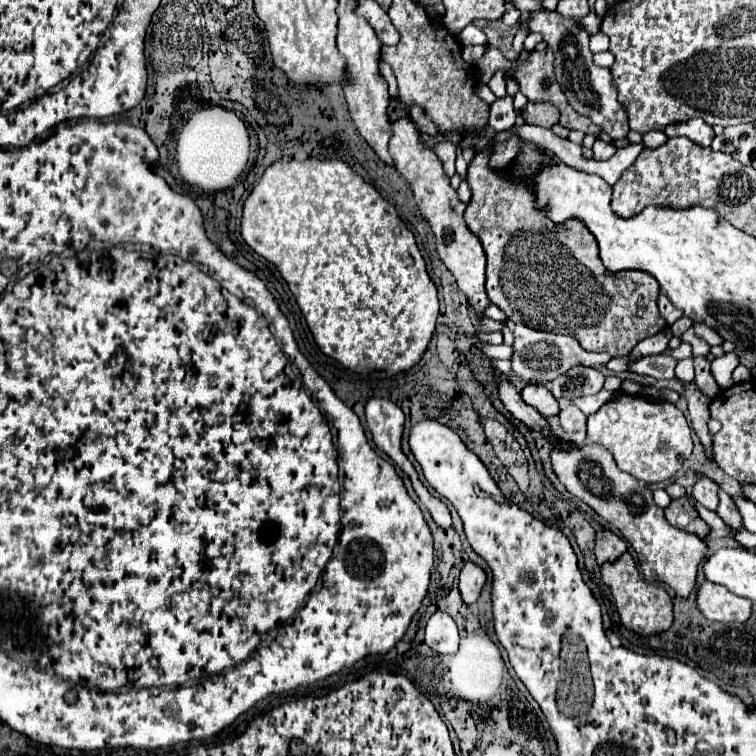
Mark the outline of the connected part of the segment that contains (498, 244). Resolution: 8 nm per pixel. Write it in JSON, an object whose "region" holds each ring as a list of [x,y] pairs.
{"region":[[[487,149],[475,153],[467,171],[467,183],[473,195],[465,209],[465,221],[471,233],[481,241],[487,255],[487,295],[489,301],[505,311],[513,323],[523,323],[539,331],[571,335],[585,351],[605,351],[613,357],[629,355],[639,341],[667,329],[667,323],[657,309],[659,283],[651,275],[639,271],[617,273],[611,279],[611,273],[607,273],[599,261],[595,237],[591,237],[579,221],[567,221],[567,225],[551,229],[547,217],[539,217],[539,213],[531,209],[531,197],[527,197],[523,189],[507,185],[503,177],[495,177],[495,173],[487,169]]]}

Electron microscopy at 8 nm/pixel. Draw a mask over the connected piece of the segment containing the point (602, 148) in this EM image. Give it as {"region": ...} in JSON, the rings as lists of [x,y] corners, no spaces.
{"region":[[[601,139],[595,141],[595,145],[593,145],[593,159],[597,159],[597,161],[609,159],[613,153],[615,153],[615,145],[609,145],[609,143],[601,141]]]}

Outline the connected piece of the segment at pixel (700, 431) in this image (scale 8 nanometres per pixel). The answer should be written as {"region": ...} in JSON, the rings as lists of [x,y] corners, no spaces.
{"region":[[[695,383],[685,385],[685,397],[689,401],[689,423],[691,429],[697,433],[703,449],[705,449],[705,457],[709,461],[715,461],[713,451],[711,451],[711,443],[713,443],[713,435],[707,429],[707,421],[709,421],[709,413],[707,413],[707,405],[711,403],[711,399],[707,399],[697,387]]]}

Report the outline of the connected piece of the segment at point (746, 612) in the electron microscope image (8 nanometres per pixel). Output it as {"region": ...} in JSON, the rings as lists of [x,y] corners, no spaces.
{"region":[[[703,581],[697,597],[695,597],[697,609],[711,621],[719,623],[743,623],[753,613],[751,601],[743,597],[735,597],[721,585],[715,585],[711,581]]]}

